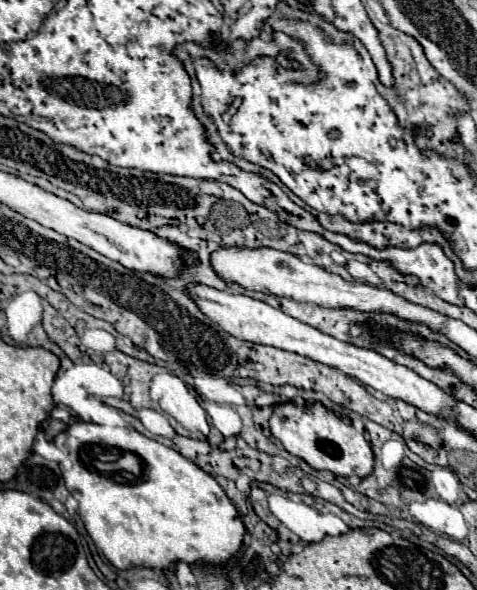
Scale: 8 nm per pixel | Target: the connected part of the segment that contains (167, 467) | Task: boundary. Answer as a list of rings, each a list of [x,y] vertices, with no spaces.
[[[72,422],[52,442],[72,462],[70,470],[62,468],[62,478],[68,492],[78,502],[78,514],[88,534],[96,548],[104,552],[118,570],[126,570],[128,566],[164,570],[178,560],[186,560],[190,564],[200,560],[220,564],[240,550],[246,528],[234,504],[214,476],[184,458],[178,450],[168,448],[134,428],[100,426],[94,422]]]

